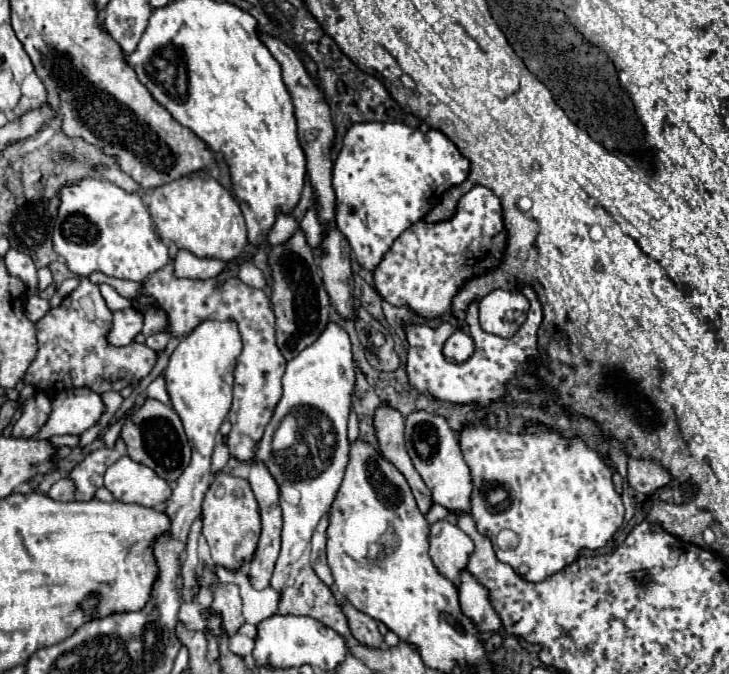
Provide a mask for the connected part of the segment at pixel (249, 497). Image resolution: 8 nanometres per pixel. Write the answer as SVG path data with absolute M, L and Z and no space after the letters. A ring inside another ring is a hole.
M225 470L217 472L205 494L201 506L201 518L203 518L203 536L209 544L211 558L217 566L235 572L245 562L251 560L261 534L261 516L259 516L259 504L247 480L233 476Z

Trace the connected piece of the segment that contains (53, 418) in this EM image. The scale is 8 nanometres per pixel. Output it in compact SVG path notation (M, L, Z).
M71 388L61 390L53 398L51 414L36 439L48 439L63 434L83 434L91 428L101 414L105 412L105 404L99 394L89 388Z

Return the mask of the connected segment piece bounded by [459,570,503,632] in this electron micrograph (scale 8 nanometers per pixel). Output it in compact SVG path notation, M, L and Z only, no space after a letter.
M469 570L461 572L459 602L463 614L471 616L471 620L479 624L481 632L499 632L503 628L499 614L491 606L489 590Z

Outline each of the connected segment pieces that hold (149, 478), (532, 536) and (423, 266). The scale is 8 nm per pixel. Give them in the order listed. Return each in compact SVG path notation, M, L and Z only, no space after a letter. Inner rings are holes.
M129 456L119 458L105 472L105 488L115 496L115 500L125 504L143 504L157 506L169 494L169 484L159 480L151 468L133 462Z
M487 412L483 422L465 426L461 430L459 444L473 478L471 516L477 524L477 530L485 534L493 544L501 530L513 530L519 536L517 548L499 550L495 544L495 552L497 558L509 564L521 578L529 582L541 582L547 576L573 564L581 550L603 548L621 528L625 508L621 496L613 488L611 470L581 436L565 438L555 428L533 422L527 422L519 434L501 434L497 428L497 416L493 412Z
M475 186L459 200L453 218L439 224L413 224L395 240L379 268L373 272L375 288L389 304L407 304L425 318L441 316L451 310L451 300L465 280L479 276L501 262L505 240L507 232L503 228L499 198L489 188Z

